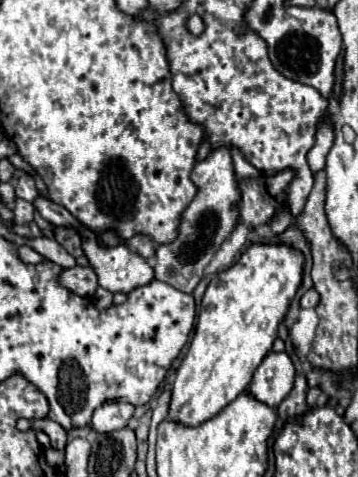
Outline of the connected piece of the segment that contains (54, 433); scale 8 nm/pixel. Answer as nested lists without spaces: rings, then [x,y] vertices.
[[[42,419],[42,421],[22,421],[20,423],[20,429],[26,431],[26,429],[42,429],[48,437],[50,437],[50,445],[52,449],[60,449],[64,451],[66,449],[66,431],[62,429],[62,425],[58,425],[56,421],[50,421],[50,419]]]

